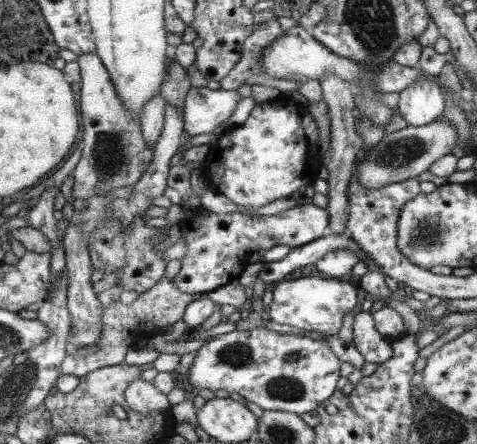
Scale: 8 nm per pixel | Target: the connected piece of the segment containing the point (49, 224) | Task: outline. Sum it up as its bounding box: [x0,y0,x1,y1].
[27,187,61,252]

